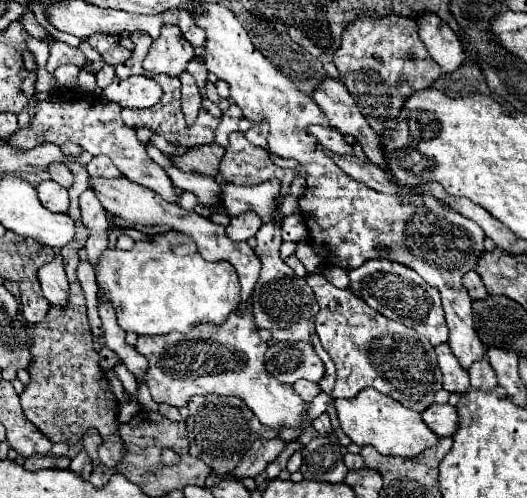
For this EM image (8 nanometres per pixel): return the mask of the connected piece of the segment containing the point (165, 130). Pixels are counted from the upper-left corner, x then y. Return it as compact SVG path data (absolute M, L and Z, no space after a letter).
M156 75L154 77L160 87L164 89L164 97L160 103L156 103L150 109L124 109L122 119L126 125L132 125L134 129L140 125L148 125L154 129L154 133L164 135L168 141L176 145L202 145L198 129L192 131L184 123L184 115L180 111L180 81L176 77Z

